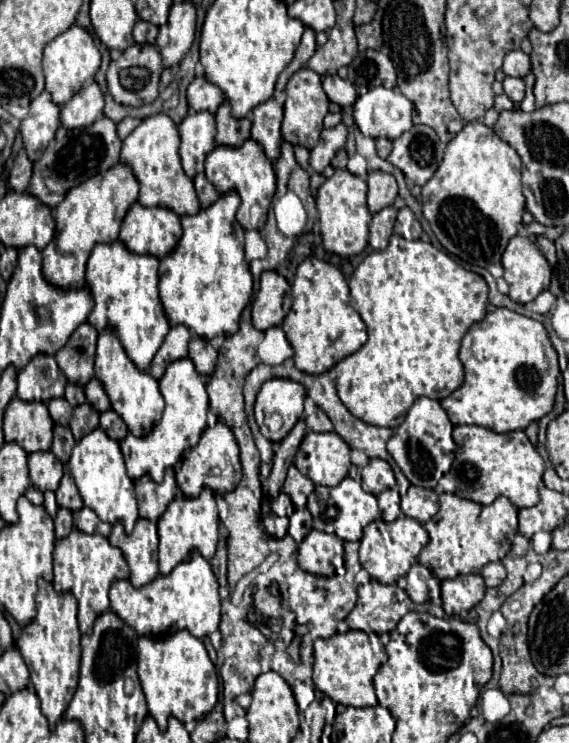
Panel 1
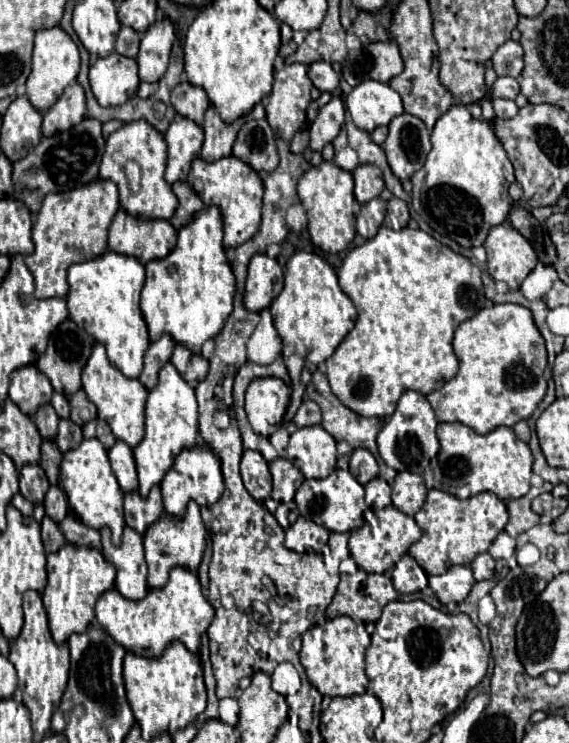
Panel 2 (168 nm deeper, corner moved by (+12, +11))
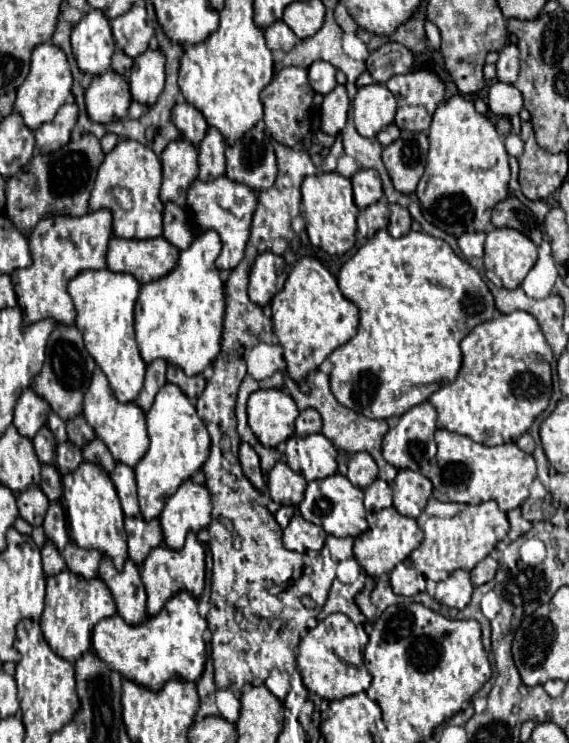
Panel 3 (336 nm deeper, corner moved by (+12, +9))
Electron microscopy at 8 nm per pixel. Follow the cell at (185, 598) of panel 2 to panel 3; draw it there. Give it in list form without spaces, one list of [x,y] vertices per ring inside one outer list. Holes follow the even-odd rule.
[[[180,591],[162,607],[158,615],[152,615],[138,625],[128,625],[120,615],[98,621],[92,631],[92,649],[110,665],[110,669],[120,671],[124,679],[160,689],[162,683],[174,677],[188,681],[200,679],[204,671],[206,629],[208,621],[198,613],[198,601],[188,591]]]

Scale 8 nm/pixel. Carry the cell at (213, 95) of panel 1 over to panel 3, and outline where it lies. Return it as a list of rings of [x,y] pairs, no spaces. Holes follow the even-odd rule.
[[[180,101],[174,105],[172,121],[178,127],[178,131],[184,133],[186,139],[190,139],[196,145],[200,143],[200,139],[206,135],[206,129],[208,129],[204,115],[196,107],[192,107],[188,101]]]

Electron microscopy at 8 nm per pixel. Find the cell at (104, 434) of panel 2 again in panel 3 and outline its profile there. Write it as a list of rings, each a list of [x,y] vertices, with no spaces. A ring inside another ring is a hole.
[[[98,437],[92,439],[92,441],[88,441],[88,445],[84,447],[82,453],[84,453],[84,459],[86,459],[86,461],[98,463],[98,465],[102,465],[102,467],[106,469],[106,473],[112,473],[116,461],[114,461],[112,453],[108,451],[108,447],[104,447],[104,443],[102,443]]]

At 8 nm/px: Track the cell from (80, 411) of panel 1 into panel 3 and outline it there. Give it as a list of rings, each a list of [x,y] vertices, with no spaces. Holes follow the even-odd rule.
[[[62,441],[56,449],[56,467],[58,471],[64,475],[64,473],[70,473],[74,471],[78,465],[82,463],[82,451],[78,447],[72,447],[72,443],[68,441]]]

